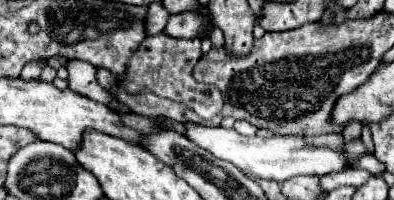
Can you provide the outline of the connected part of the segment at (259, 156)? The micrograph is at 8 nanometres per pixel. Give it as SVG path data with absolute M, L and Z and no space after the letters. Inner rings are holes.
M184 122L184 136L188 140L192 140L194 144L198 144L200 148L204 148L206 152L210 152L212 156L232 162L236 164L240 170L250 172L258 178L266 178L266 180L288 180L292 176L300 176L300 174L332 174L338 170L348 168L348 158L358 158L362 154L366 154L366 148L362 146L360 140L344 144L344 152L336 152L330 148L316 148L306 144L300 136L274 136L274 138L258 138L258 136L240 136L236 130L226 130L222 126L218 128L210 128L210 126L202 126L196 122Z

